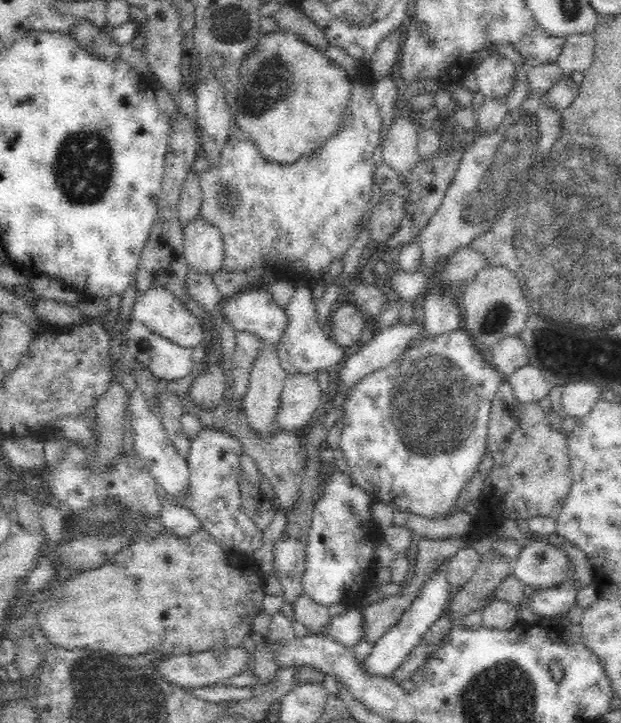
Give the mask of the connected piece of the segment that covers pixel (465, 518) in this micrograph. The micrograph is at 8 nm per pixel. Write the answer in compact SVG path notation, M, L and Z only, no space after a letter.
M392 506L392 522L394 526L400 526L400 528L406 528L410 530L412 534L416 536L422 536L426 540L442 540L442 538L448 538L448 536L464 536L472 530L472 522L474 516L468 514L468 512L456 512L454 516L446 518L446 520L440 520L440 524L432 522L428 516L420 516L420 514L414 514L410 510L400 510L398 506Z

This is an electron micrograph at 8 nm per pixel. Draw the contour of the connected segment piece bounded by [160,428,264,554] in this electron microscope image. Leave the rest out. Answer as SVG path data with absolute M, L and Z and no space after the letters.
M204 430L200 438L196 438L190 446L190 452L186 456L186 484L178 494L162 494L160 504L162 506L178 506L186 508L190 514L194 514L202 522L202 530L206 530L220 546L234 554L252 554L256 548L264 546L264 530L256 528L254 522L248 518L248 514L240 508L240 494L236 486L236 476L240 472L240 454L244 448L240 442L230 438L228 434L216 432L216 430Z

